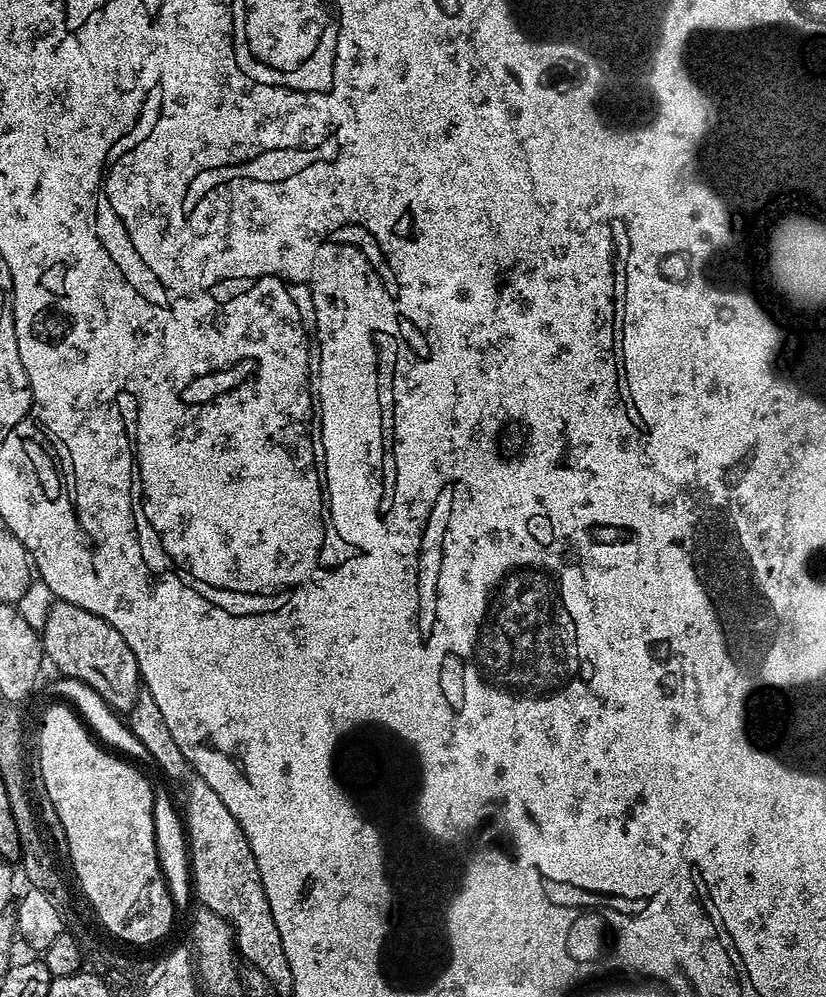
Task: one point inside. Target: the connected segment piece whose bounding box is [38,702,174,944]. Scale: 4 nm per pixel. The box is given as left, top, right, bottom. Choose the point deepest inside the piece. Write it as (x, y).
(105, 804)

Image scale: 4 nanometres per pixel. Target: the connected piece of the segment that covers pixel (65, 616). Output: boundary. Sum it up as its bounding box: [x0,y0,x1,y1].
[42,600,142,714]

